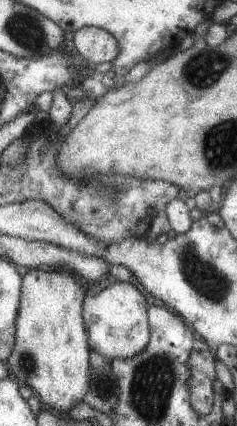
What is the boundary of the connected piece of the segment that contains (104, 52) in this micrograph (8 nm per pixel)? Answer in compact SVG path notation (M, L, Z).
M84 26L75 31L72 41L90 66L112 62L120 53L118 39L102 28Z

